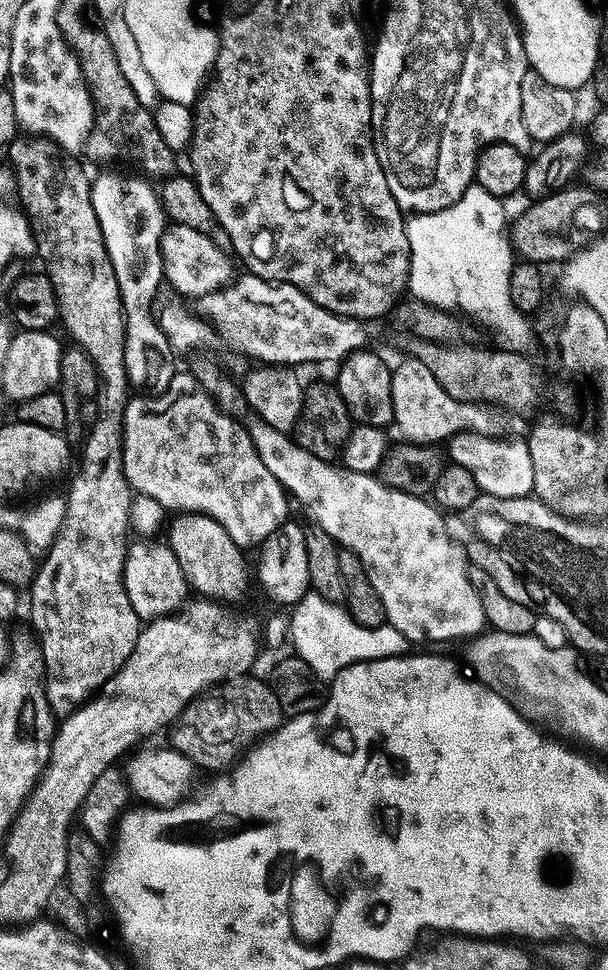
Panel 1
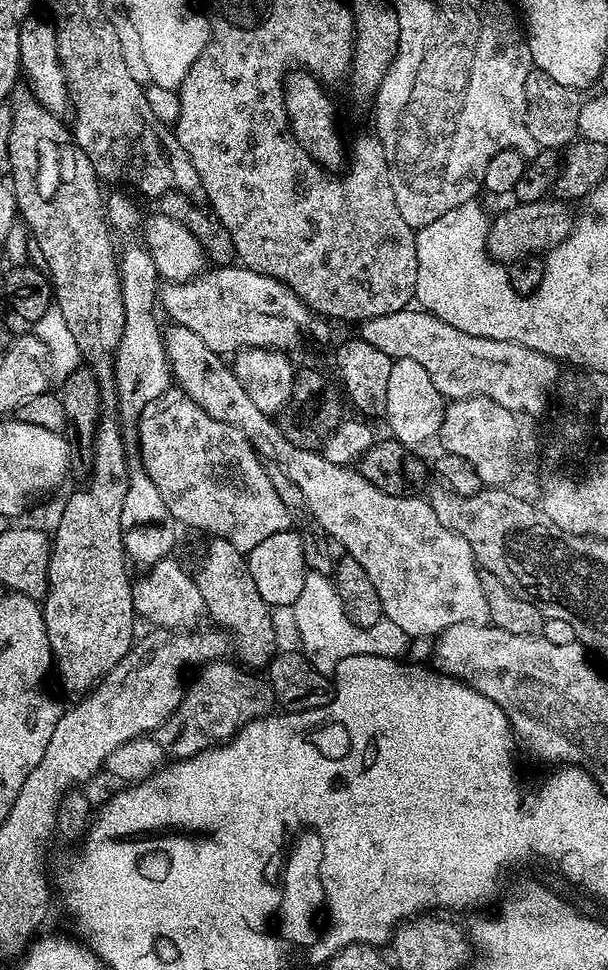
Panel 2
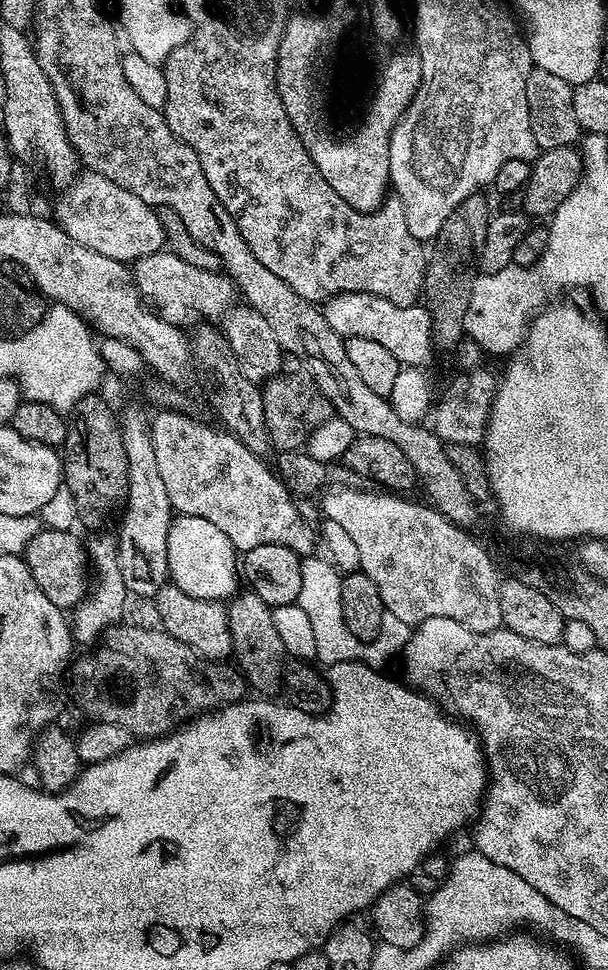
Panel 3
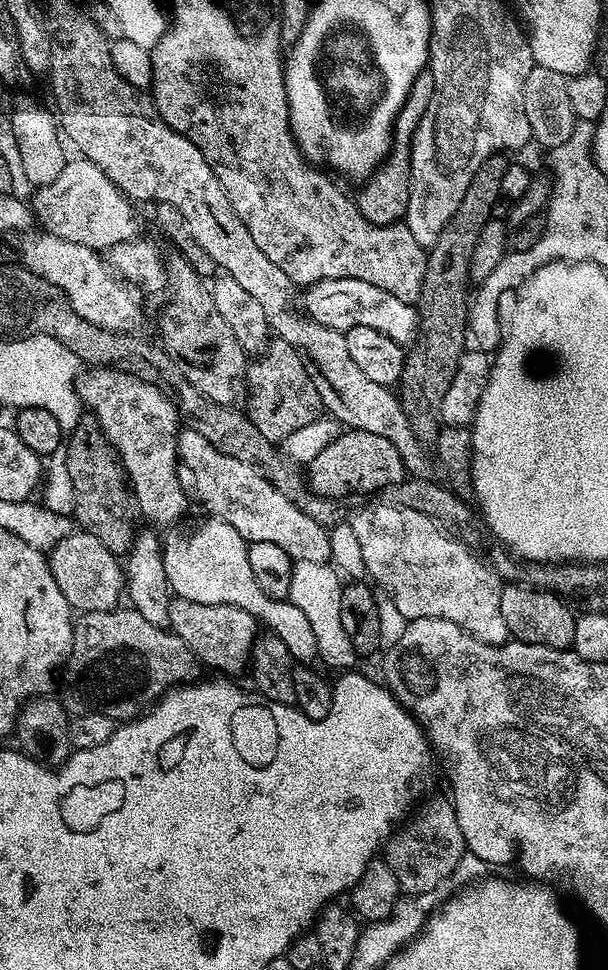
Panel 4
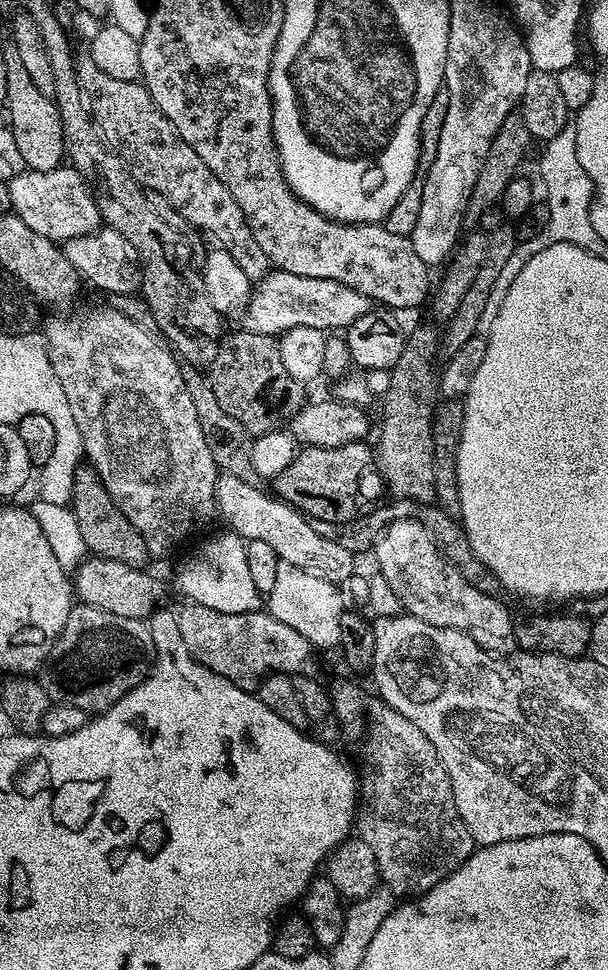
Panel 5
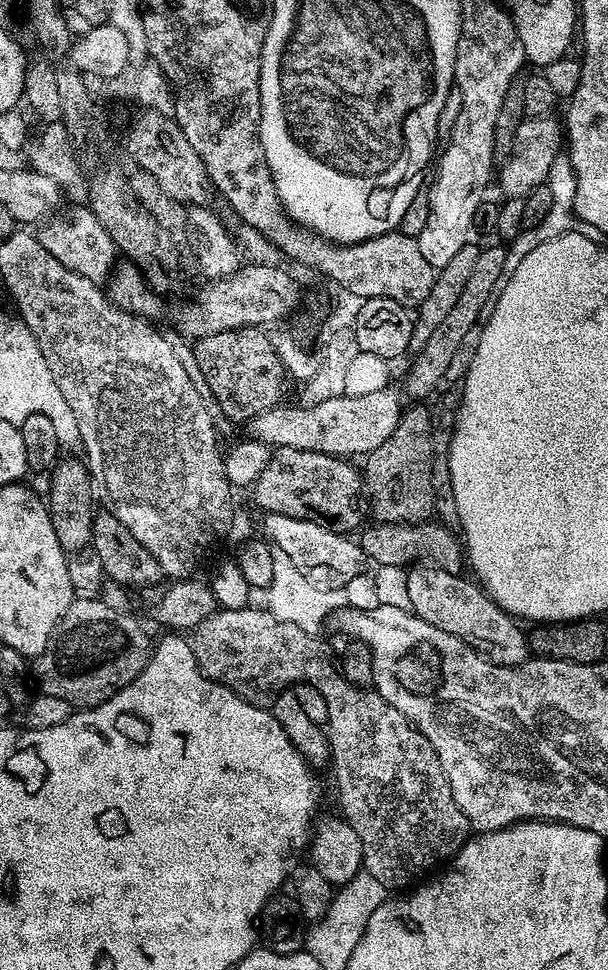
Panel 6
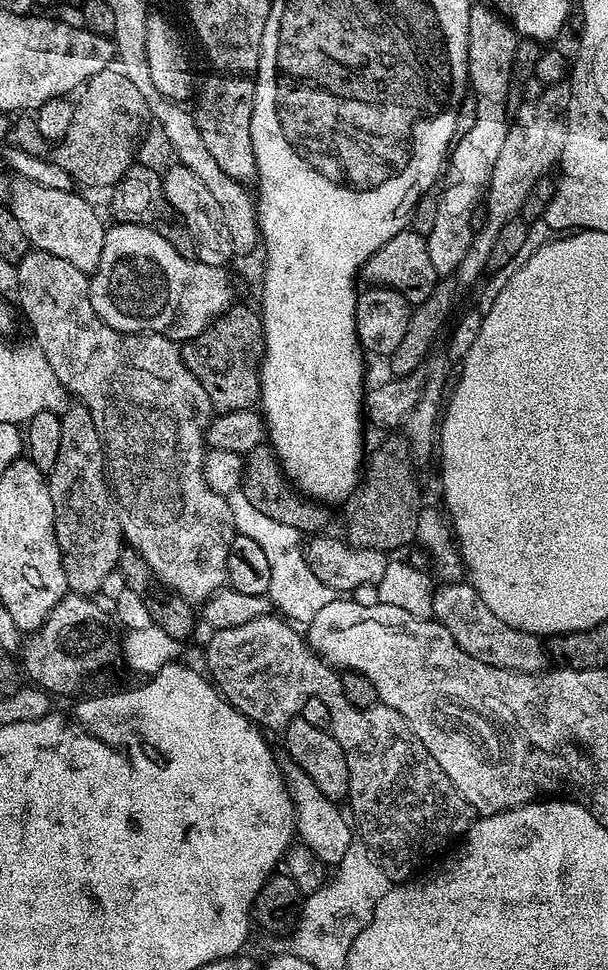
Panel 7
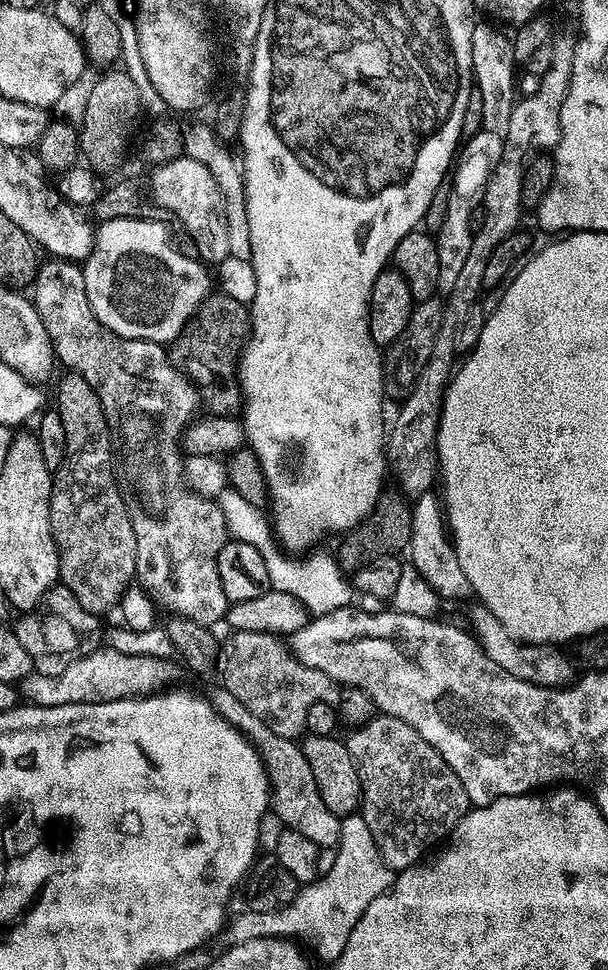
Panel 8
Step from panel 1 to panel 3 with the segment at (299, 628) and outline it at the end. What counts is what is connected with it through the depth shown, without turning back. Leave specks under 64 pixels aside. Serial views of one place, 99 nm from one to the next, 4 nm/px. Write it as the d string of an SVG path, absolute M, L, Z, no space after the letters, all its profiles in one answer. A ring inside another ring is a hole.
M313 554L301 559L302 590L296 599L296 603L302 610L306 610L307 617L311 621L311 628L314 629L317 647L315 659L321 665L328 664L328 666L351 660L359 660L362 664L384 666L380 664L386 663L391 656L399 657L403 653L404 647L408 645L408 639L412 636L413 629L406 622L402 622L402 618L394 618L394 614L385 612L382 618L382 630L378 634L378 638L373 640L354 638L354 634L350 634L350 626L346 626L346 622L342 618L341 573L330 559L321 556Z

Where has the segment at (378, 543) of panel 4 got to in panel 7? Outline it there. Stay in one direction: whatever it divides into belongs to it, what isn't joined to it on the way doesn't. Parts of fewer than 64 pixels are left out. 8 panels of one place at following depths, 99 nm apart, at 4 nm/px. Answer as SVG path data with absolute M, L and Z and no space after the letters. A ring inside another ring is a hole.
M441 583L432 593L432 616L436 623L450 630L466 654L478 658L483 664L526 674L543 672L549 667L548 649L541 637L506 626L506 622L502 622L486 602L482 602L478 590L471 583Z

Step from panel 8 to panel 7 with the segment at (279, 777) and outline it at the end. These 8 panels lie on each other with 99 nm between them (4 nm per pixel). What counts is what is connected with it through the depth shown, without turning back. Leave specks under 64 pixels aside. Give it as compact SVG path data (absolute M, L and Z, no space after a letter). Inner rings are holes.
M290 758L280 760L280 772L284 775L288 796L292 800L294 832L299 843L314 850L314 854L318 854L318 858L325 866L337 866L354 841L354 828L349 817L347 815L344 817L340 813L341 805L337 801L326 798L326 794L322 794L322 790L318 790L318 785L311 780L310 774L306 774L306 770L302 770L302 766L298 766Z

